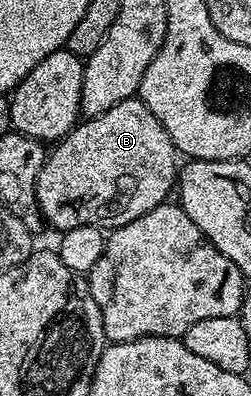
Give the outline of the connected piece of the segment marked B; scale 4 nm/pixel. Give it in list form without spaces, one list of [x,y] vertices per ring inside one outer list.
[[[132,96],[117,100],[117,104],[113,104],[113,108],[109,108],[109,112],[101,112],[97,116],[87,118],[76,124],[64,138],[54,143],[53,149],[48,153],[47,159],[43,162],[41,172],[37,176],[37,188],[35,189],[39,212],[43,216],[44,223],[48,227],[52,226],[55,232],[72,230],[73,228],[85,228],[86,226],[97,226],[104,231],[110,232],[114,226],[120,226],[129,220],[137,220],[137,216],[149,212],[149,208],[168,201],[172,197],[171,189],[174,186],[176,189],[177,186],[177,178],[175,182],[175,154],[177,155],[177,147],[175,141],[171,138],[171,133],[165,128],[165,124],[161,124],[161,120],[157,120],[153,108],[149,108],[149,104],[145,104],[143,98]]]

